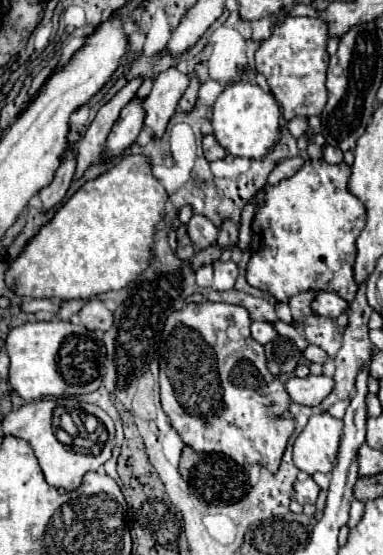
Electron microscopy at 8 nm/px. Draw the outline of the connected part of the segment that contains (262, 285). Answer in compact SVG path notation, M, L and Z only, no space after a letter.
M307 159L303 163L303 167L299 171L295 171L291 177L275 183L275 185L265 185L263 191L265 191L265 203L263 205L257 205L255 199L251 199L251 203L255 203L255 215L253 215L253 221L251 221L251 259L247 263L247 283L255 289L261 289L261 291L267 291L271 297L275 297L277 303L289 303L289 297L297 295L297 293L305 293L305 291L333 291L337 293L341 299L345 299L347 303L353 301L355 293L357 293L357 285L353 281L353 261L355 261L355 241L361 233L361 229L365 227L365 221L367 221L367 211L365 211L365 205L353 197L353 193L349 193L349 177L351 177L351 167L347 163L339 163L339 165L329 165L325 163L323 159Z

